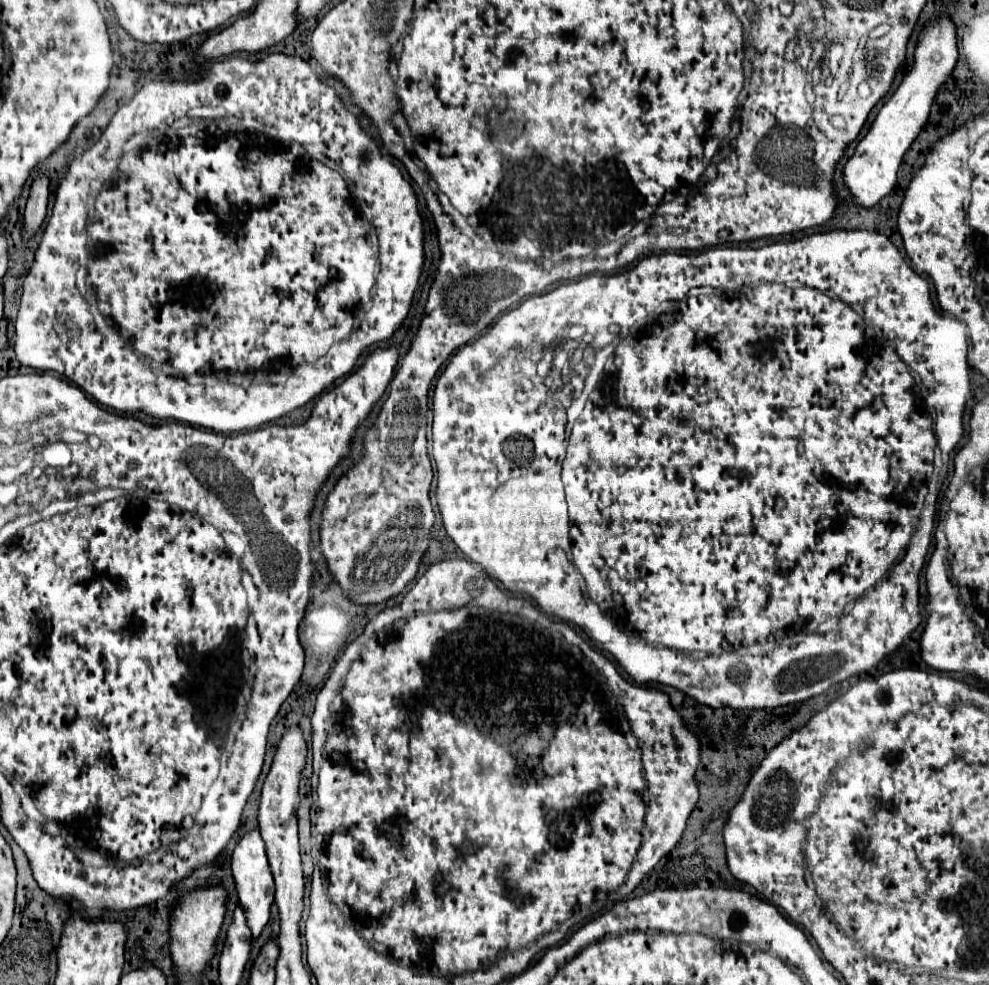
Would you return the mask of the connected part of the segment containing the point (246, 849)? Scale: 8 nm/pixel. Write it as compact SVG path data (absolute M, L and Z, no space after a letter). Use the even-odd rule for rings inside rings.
M253 830L249 834L245 834L235 852L233 852L233 876L235 876L235 884L237 884L237 894L239 894L239 904L245 910L245 918L247 918L247 926L251 930L251 942L255 942L263 928L269 922L269 914L271 914L271 904L273 904L273 894L275 894L275 884L273 884L273 874L267 862L267 854L265 854L265 846L261 840L259 830Z

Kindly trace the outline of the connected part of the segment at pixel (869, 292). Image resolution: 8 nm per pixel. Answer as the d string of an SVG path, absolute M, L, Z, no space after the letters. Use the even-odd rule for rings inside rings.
M833 230L833 231L830 231L830 232L825 232L825 234L813 234L813 236L805 236L805 238L801 238L801 240L793 240L793 242L775 242L775 244L771 244L771 246L763 246L763 248L757 248L757 250L753 250L753 248L709 248L709 250L703 250L703 252L699 252L699 254L651 254L651 256L647 256L647 258L643 258L643 260L639 260L639 262L637 262L637 266L633 266L633 268L629 268L629 270L623 270L623 272L617 272L617 274L609 274L609 276L605 276L605 274L595 274L595 276L587 276L587 278L581 278L581 280L577 280L577 282L564 282L564 283L562 283L562 284L560 284L560 285L559 285L559 286L558 286L558 287L557 287L557 288L555 288L555 289L554 289L554 290L550 290L550 289L551 289L551 288L552 288L552 287L554 287L554 286L555 286L555 285L557 285L557 284L558 284L558 283L560 283L560 282L555 282L555 284L551 284L551 286L547 286L547 288L545 288L545 292L541 292L541 294L533 294L533 296L527 296L527 298L523 298L523 300L521 300L521 302L519 302L519 304L515 304L515 306L511 306L511 308L509 308L509 310L505 310L505 312L501 312L501 314L499 314L499 316L497 316L497 318L495 318L495 320L493 320L493 322L491 322L491 324L489 324L489 326L487 326L487 328L485 328L485 330L483 330L483 332L481 332L481 334L479 334L479 336L476 336L476 337L475 337L475 338L473 338L473 339L471 339L471 342L467 342L467 344L465 344L465 346L461 346L461 348L460 348L460 347L459 347L459 348L458 348L458 349L459 349L459 350L458 350L458 349L457 349L457 350L455 350L455 352L457 352L457 354L455 354L455 356L453 356L453 358L451 358L451 362L449 362L449 364L447 364L447 368L445 368L445 372L443 372L443 374L441 374L441 378L439 378L439 380L437 380L437 384L435 384L435 394L433 394L433 458L435 458L435 462L437 462L437 472L439 472L439 482L437 482L437 504L439 504L439 510L441 510L441 516L443 516L443 524L445 524L445 530L447 530L447 534L449 534L449 536L451 536L451 538L453 538L453 542L455 542L455 544L457 544L457 546L459 546L459 548L461 548L461 550L463 550L463 552L465 552L465 554L467 554L467 558L468 558L468 559L461 559L461 560L467 560L467 562L471 562L471 564L475 564L475 566L479 566L479 568L481 568L481 570L483 570L483 572L487 572L487 574L489 574L489 578L491 578L491 580L493 580L493 582L495 582L495 584L497 584L497 588L499 588L499 590L503 590L503 592L505 592L505 594L509 594L509 596L515 596L515 598L525 598L525 600L527 600L527 602L529 602L529 600L532 600L532 599L533 599L533 600L535 600L535 602L536 602L536 605L535 605L535 606L536 606L536 607L535 607L535 608L537 608L537 610L541 610L541 612L543 612L543 614L545 614L545 616L547 616L547 618L551 618L551 620L553 620L553 622L555 622L555 621L556 621L556 619L557 619L557 618L561 618L561 620L565 620L565 622L571 622L571 624L575 624L575 622L579 622L579 620L581 620L581 614L583 614L583 610L585 610L585 608L589 608L589 609L593 609L593 607L599 607L599 609L600 609L600 610L601 610L601 611L602 611L602 612L605 612L605 613L606 613L606 615L610 615L610 616L611 616L611 617L612 617L612 618L613 618L613 619L614 619L614 620L615 620L615 621L616 621L616 622L617 622L617 623L618 623L618 625L619 625L619 626L618 626L618 627L619 627L619 628L620 628L620 627L622 627L622 628L623 628L623 629L624 629L624 630L625 630L625 631L627 631L627 632L629 632L629 633L630 633L630 634L631 634L631 635L636 635L636 634L637 634L637 635L636 635L636 636L641 636L641 638L643 638L643 640L647 640L647 642L651 642L651 644L613 644L613 642L615 642L615 638L611 638L611 636L613 636L613 634L611 634L611 632L605 632L605 634L603 634L603 632L601 632L601 634L599 634L599 632L587 632L587 634L589 634L589 636L591 636L591 640L593 640L593 642L595 642L595 646L597 646L597 648L599 648L599 650L603 650L603 652L609 652L609 654L611 654L611 656L613 656L613 658L615 658L615 660L617 660L617 662L619 662L619 664L621 664L621 666L623 666L623 668L625 668L625 672L627 672L627 670L631 670L631 674L629 674L629 676L631 676L631 678L633 678L633 681L635 681L635 682L636 682L636 683L638 683L638 684L665 684L665 686L673 686L673 688L677 688L677 690L679 690L679 692L683 692L683 694L685 694L685 696L689 696L689 698L691 698L691 696L699 696L699 698L697 698L697 700L695 700L695 702L699 702L699 704L705 704L705 706L709 706L709 708L733 708L733 710L773 710L773 708L777 708L777 706L789 706L789 704L797 704L797 702L805 702L805 700L809 700L809 698L811 698L811 696L817 696L817 694L821 694L821 692L825 692L825 690L827 690L827 688L829 688L829 686L833 686L833 684L839 684L839 682L843 682L843 680L847 680L847 678L851 678L851 676L855 676L855 674L861 674L861 672L867 672L867 670L871 670L871 668L873 668L873 666L877 666L877 664L879 664L879 662L881 662L881 660L883 660L883 658L885 658L885 656L887 656L887 654L891 654L891 652L895 652L895 650L897 650L897 648L899 648L899 646L901 646L901 644L903 644L903 640L905 640L905 638L907 638L907 636L909 636L909 634L911 634L911 632L915 632L915 630L917 630L917 628L919 628L919 624L921 624L921 614L919 614L919 572L921 572L921 568L923 568L923 564L925 564L925 556L927 556L927 550L929 550L929 544L931 544L931 532L933 532L933 520L935 520L935 518L933 518L933 516L935 516L935 500L931 500L931 502L929 502L929 504L933 504L933 506L927 506L927 508L925 508L925 510L923 510L923 502L925 502L925 496L919 496L919 494L921 494L921 488L925 488L925 480L927 480L927 476L929 476L929 474L931 474L931 472L933 472L933 450L935 450L935 446L937 446L937 443L938 443L938 447L939 447L939 448L940 448L940 450L941 450L941 454L942 454L942 459L943 459L943 466L942 466L942 468L941 468L941 472L940 472L940 477L941 477L941 480L943 480L943 479L944 479L944 478L945 478L945 477L946 477L946 476L947 476L947 469L948 469L948 463L949 463L949 460L950 460L950 455L949 455L949 454L951 454L951 452L953 452L953 450L955 450L955 448L957 448L957 444L959 444L959 440L961 440L961 438L963 438L963 410L965 410L965 404L967 404L967 396L969 396L969 392L971 392L971 386L969 386L969 366L967 366L967 338L965 338L965 330L963 330L963 326L961 326L961 324L959 324L959 322L957 322L957 320L951 320L951 318L947 318L947 316L941 316L941 314L937 314L937 312L935 312L935 308L933 308L933 304L931 304L931 298L929 298L929 282L927 282L927 280L925 280L925 278L921 278L921 276L919 276L919 274L915 274L915 272L913 272L913 270L911 270L911 266L909 266L909 264L907 264L907 262L905 262L905 258L903 258L903 256L901 256L901 254L899 254L899 250L897 250L897 248L895 248L895 244L893 244L893 242L891 242L891 240L889 240L889 238L887 238L887 236L883 236L883 234L877 234L877 232L871 232L871 231L866 231L866 230L851 230L851 231L847 231L847 230ZM697 288L707 288L707 292L705 292L705 294L701 294L701 296L691 296L691 292L693 292L693 290L697 290ZM845 302L847 302L847 304L857 304L857 302L859 302L859 304L861 304L861 306L863 306L863 310L865 310L865 312L867 312L867 314L873 314L873 316L875 316L875 322L877 322L877 324L879 324L879 328L881 328L881 330L883 330L883 334L885 334L885 336L887 336L887 338L889 338L889 340L893 340L893 342L895 342L895 346L897 346L897 352L895 352L895 350L893 350L893 342L885 342L885 336L883 336L883 334L881 334L881 330L873 330L873 328L871 328L871 326L867 326L867 324L865 324L865 322L863 322L863 318L861 318L861 316L859 316L859 314L857 314L857 312L855 312L855 310L853 310L853 306L845 306ZM561 328L569 328L569 329L570 329L570 338L573 338L573 339L575 339L575 340L583 340L583 339L584 339L584 338L585 338L585 337L586 337L586 339L589 339L589 337L591 337L591 343L590 343L590 344L589 344L589 346L588 346L588 347L589 347L589 348L588 348L588 349L589 349L589 352L587 352L587 351L586 351L586 352L584 352L584 354L583 354L583 358L582 358L582 360L581 360L581 361L580 361L580 362L578 362L578 363L576 363L576 364L572 364L572 365L571 365L571 368L570 368L570 371L569 371L569 374L568 374L568 375L569 375L569 377L570 377L570 379L572 379L572 377L573 377L573 374L574 374L574 372L587 372L587 376L588 376L588 380L590 380L590 382L591 382L591 383L594 383L594 381L595 381L595 380L597 380L597 381L596 381L596 383L600 383L600 380L601 380L601 379L600 379L600 377L601 377L601 375L602 375L602 374L603 374L603 371L604 371L604 368L605 368L605 364L606 364L606 363L615 363L615 364L617 364L617 374L609 374L609 378L605 378L605 382L609 382L609 386L595 386L595 390L593 390L593 392L591 392L591 394L589 394L589 398L587 398L587 402L585 402L585 405L572 405L572 404L571 404L571 406L570 406L570 407L569 407L569 408L568 408L568 409L567 409L567 411L566 411L566 412L567 412L567 421L566 421L566 413L565 413L565 408L559 408L559 406L557 406L557 404L553 404L553 402L551 402L551 396L549 396L549 392L547 392L547 388L545 388L545 386L543 386L543 380L541 380L541 376L539 376L539 374L538 374L538 373L537 373L537 364L538 364L538 363L539 363L539 361L541 361L541 360L542 360L542 358L543 358L543 356L544 356L544 350L545 350L545 349L546 349L546 348L547 348L547 346L549 346L549 344L551 344L551 340L553 340L553 338L555 338L555 336L557 336L557 334L559 334L559 332L561 332ZM659 362L663 362L663 372L651 372L651 370L653 370L653 366L655 366L655 364L657 364L657 366L659 366ZM905 364L907 364L907 366L909 366L909 370L913 370L913 372L915 372L915 374L917 374L917 376L919 376L919 378L921 378L921 382L923 382L923 384L925 384L925 386L927 386L927 388L929 388L929 402L931 402L931 404L933 404L933 406L935 406L935 410L936 410L936 411L937 411L937 419L936 419L936 421L935 421L935 423L934 423L934 431L935 431L935 435L936 435L936 438L937 438L937 440L935 440L935 438L933 438L933 428L931 428L931 424L933 424L933 422L931 422L931 414L929 414L929 412L927 412L927 406L925 406L925 402L921 402L921 398L919 398L919 396L917 396L917 394L915 394L915 390L913 390L913 384L915 384L915 382L913 382L913 376L911 376L911 374L909 374L909 370L905 370ZM921 510L923 510L923 520L921 520L921 522L919 522L919 520L917 520L917 518L919 518L919 514L921 514ZM905 548L907 548L907 554L905 554L905 556L903 556L903 562L899 562L899 564L897 564L897 566L895 566L895 568L893 568L893 570L891 570L891 566L893 566L893 564L895 564L895 562L897 562L897 558L899 558L899 554L901 554L901 552L903 552L903 550L905 550ZM853 600L855 600L855 606L853 606L853 610L851 610L851 614L849 614L849 616L847 616L847 620L845 620L845 622L839 622L839 628L837 628L837 630L835 630L835 632L829 632L829 634L819 634L819 632L817 632L817 626L819 626L819 624L821 624L821 622L825 622L825 620L827 620L827 618L831 618L831 616L841 616L841 612L843 612L843 608L845 608L845 606L847 606L847 604L849 604L849 602L853 602ZM673 650L679 650L679 652L687 652L687 654L691 654L691 652L705 652L705 654L721 654L721 656L703 656L703 658L695 658L695 656L683 656L683 654L677 654L677 652L673 652Z

